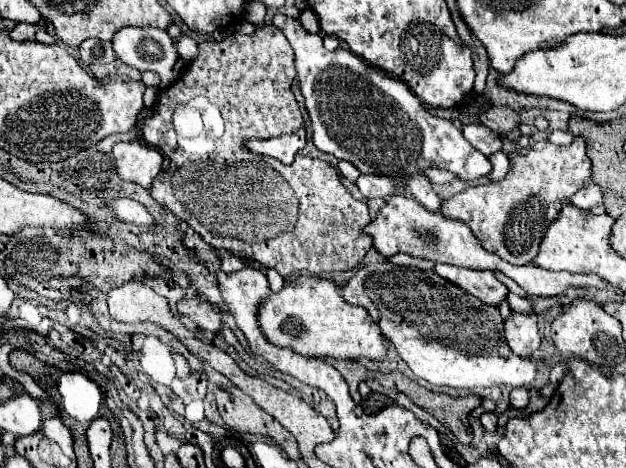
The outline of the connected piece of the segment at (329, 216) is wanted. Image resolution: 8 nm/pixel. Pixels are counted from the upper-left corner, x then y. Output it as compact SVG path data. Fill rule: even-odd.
M260 155L272 171L280 171L280 179L292 187L292 195L296 195L296 203L300 203L300 215L296 215L296 227L292 231L284 231L284 235L276 235L276 239L256 239L256 243L248 243L248 239L240 239L240 235L216 235L216 231L208 231L208 223L200 223L176 195L172 195L172 187L168 183L160 183L154 179L150 195L168 207L174 215L186 221L192 229L196 229L206 243L216 249L230 251L242 259L254 259L262 263L266 269L276 269L284 279L292 279L298 275L320 275L324 271L350 271L354 269L364 255L372 249L372 239L364 235L364 227L372 221L368 213L368 205L356 201L348 189L342 185L338 171L326 161L318 161L312 157L296 155L292 165L284 165L272 157Z

